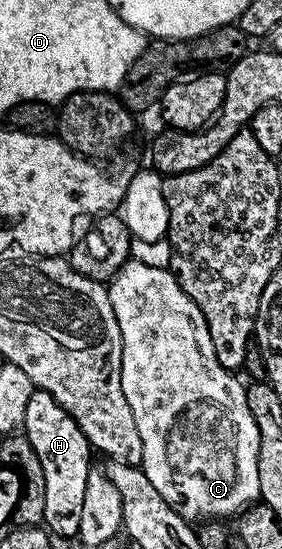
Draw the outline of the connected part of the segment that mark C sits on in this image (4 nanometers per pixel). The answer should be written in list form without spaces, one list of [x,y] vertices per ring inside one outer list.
[[[131,259],[110,280],[107,287],[109,301],[113,305],[113,313],[117,317],[117,325],[121,325],[121,341],[123,356],[121,357],[121,389],[125,393],[125,401],[129,401],[129,409],[135,418],[135,428],[143,442],[142,468],[145,477],[153,484],[153,489],[165,497],[165,501],[188,521],[223,521],[234,517],[240,511],[252,506],[259,499],[259,430],[257,421],[253,421],[253,413],[249,413],[247,388],[235,380],[236,376],[227,371],[221,361],[217,361],[217,353],[213,353],[213,341],[209,337],[209,325],[205,325],[205,317],[201,309],[191,298],[179,288],[179,282],[168,268],[141,265],[141,261]]]

